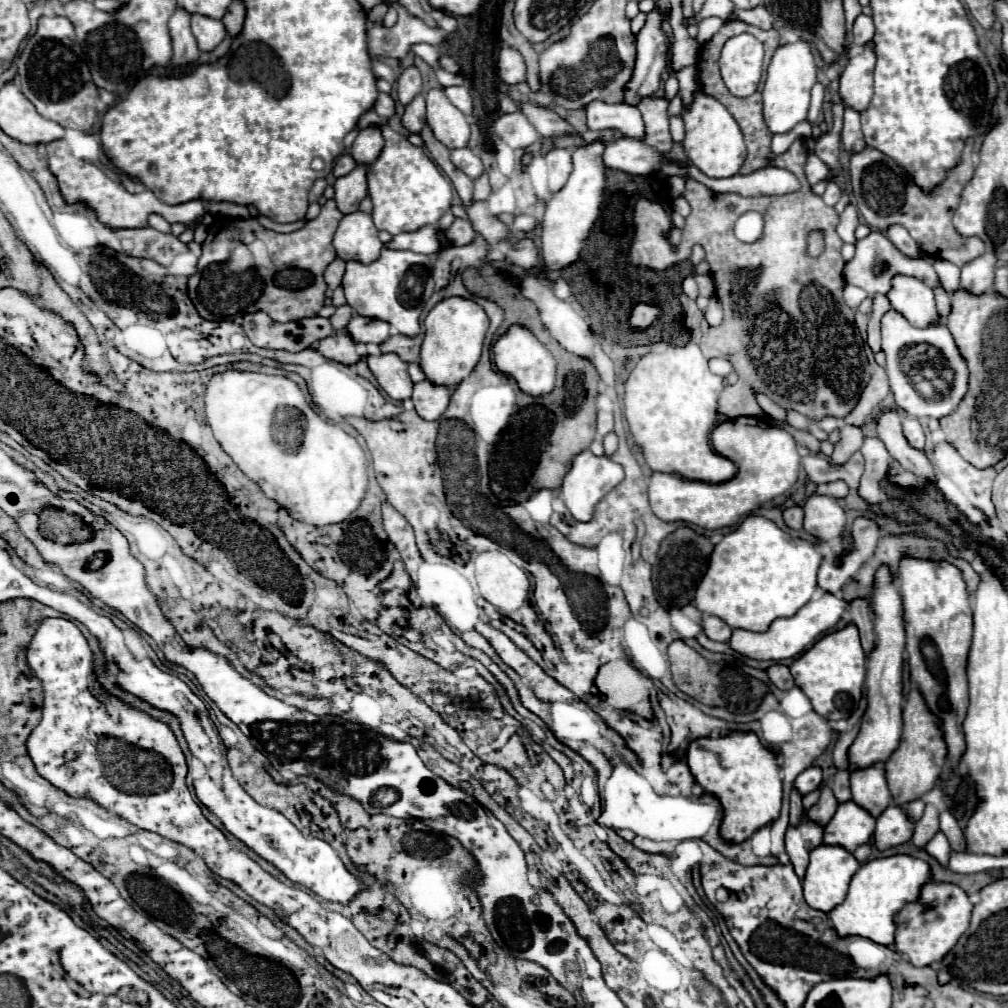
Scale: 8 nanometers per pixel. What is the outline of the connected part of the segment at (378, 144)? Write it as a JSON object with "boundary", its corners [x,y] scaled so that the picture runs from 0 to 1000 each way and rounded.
{"boundary":[[[368,125],[368,127],[362,127],[362,129],[356,129],[356,135],[352,137],[350,145],[348,145],[348,157],[354,161],[354,163],[368,163],[374,159],[374,155],[378,153],[378,147],[380,147],[382,139],[376,131],[376,127]]]}

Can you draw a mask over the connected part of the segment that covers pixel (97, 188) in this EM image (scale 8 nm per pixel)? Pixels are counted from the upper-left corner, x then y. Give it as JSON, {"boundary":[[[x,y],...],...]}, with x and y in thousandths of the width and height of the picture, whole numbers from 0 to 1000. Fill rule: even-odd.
{"boundary":[[[55,139],[51,143],[47,143],[47,161],[49,161],[49,169],[55,173],[57,181],[59,181],[59,188],[64,196],[66,202],[84,202],[88,204],[96,218],[104,224],[108,224],[110,228],[120,228],[120,226],[144,226],[146,224],[146,214],[148,212],[158,212],[162,214],[168,222],[180,220],[180,222],[193,222],[195,216],[199,216],[203,212],[203,208],[215,212],[221,210],[223,214],[228,216],[249,216],[245,204],[235,203],[224,200],[199,200],[199,198],[189,198],[189,200],[182,200],[176,204],[168,204],[162,202],[160,198],[156,198],[156,194],[150,188],[142,188],[136,192],[126,190],[120,183],[112,181],[110,177],[106,177],[94,163],[84,161],[84,159],[76,159],[68,145],[64,143],[64,139]]]}

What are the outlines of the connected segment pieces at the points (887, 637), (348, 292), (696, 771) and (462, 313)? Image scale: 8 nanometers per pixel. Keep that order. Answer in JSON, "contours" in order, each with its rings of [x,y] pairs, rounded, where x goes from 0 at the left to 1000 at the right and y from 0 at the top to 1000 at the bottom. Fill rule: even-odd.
{"contours":[[[[880,562],[872,563],[868,573],[868,587],[864,593],[868,607],[868,629],[870,641],[860,653],[860,704],[856,708],[854,724],[846,738],[840,744],[842,764],[856,764],[862,760],[874,760],[882,754],[886,744],[890,744],[894,734],[894,663],[896,663],[896,645],[898,645],[898,625],[894,613],[894,593],[888,585],[884,567]]],[[[378,248],[376,258],[368,262],[358,260],[344,260],[344,268],[340,274],[340,290],[344,302],[362,315],[374,315],[386,319],[390,329],[400,333],[414,333],[416,331],[416,313],[422,306],[420,290],[428,276],[430,258],[422,252],[406,250],[406,248]]],[[[727,726],[713,732],[693,732],[682,742],[682,760],[697,786],[707,788],[717,800],[713,829],[721,837],[741,833],[749,823],[773,812],[775,804],[775,772],[769,750],[757,742],[753,732],[743,726]]],[[[438,298],[422,315],[422,337],[418,343],[416,363],[422,369],[424,377],[432,383],[453,383],[459,375],[463,375],[477,355],[477,343],[483,325],[485,315],[481,308],[477,308],[477,304],[469,298]]]]}

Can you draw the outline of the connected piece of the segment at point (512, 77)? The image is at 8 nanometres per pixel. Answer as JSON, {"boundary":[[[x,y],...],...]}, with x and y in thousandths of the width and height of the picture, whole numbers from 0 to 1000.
{"boundary":[[[499,48],[495,54],[495,77],[507,85],[521,81],[523,69],[521,69],[521,60],[515,50],[509,48]]]}

